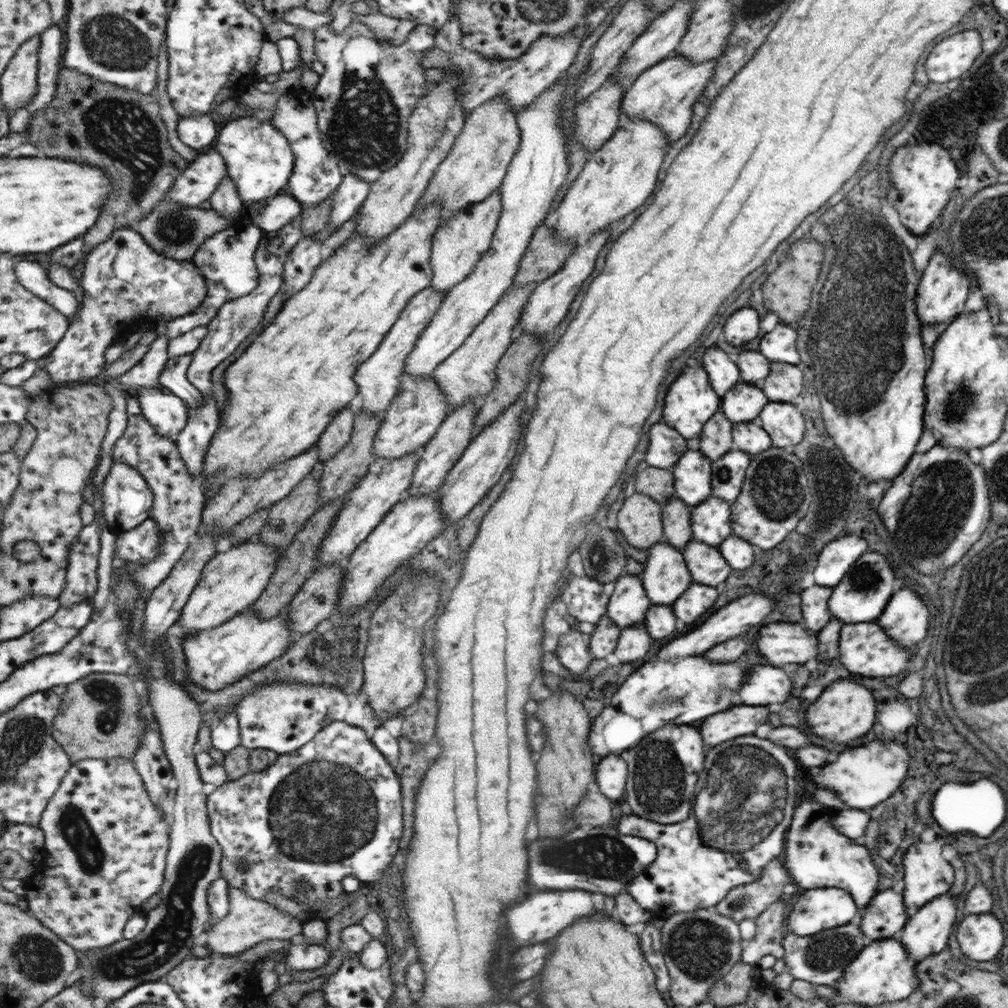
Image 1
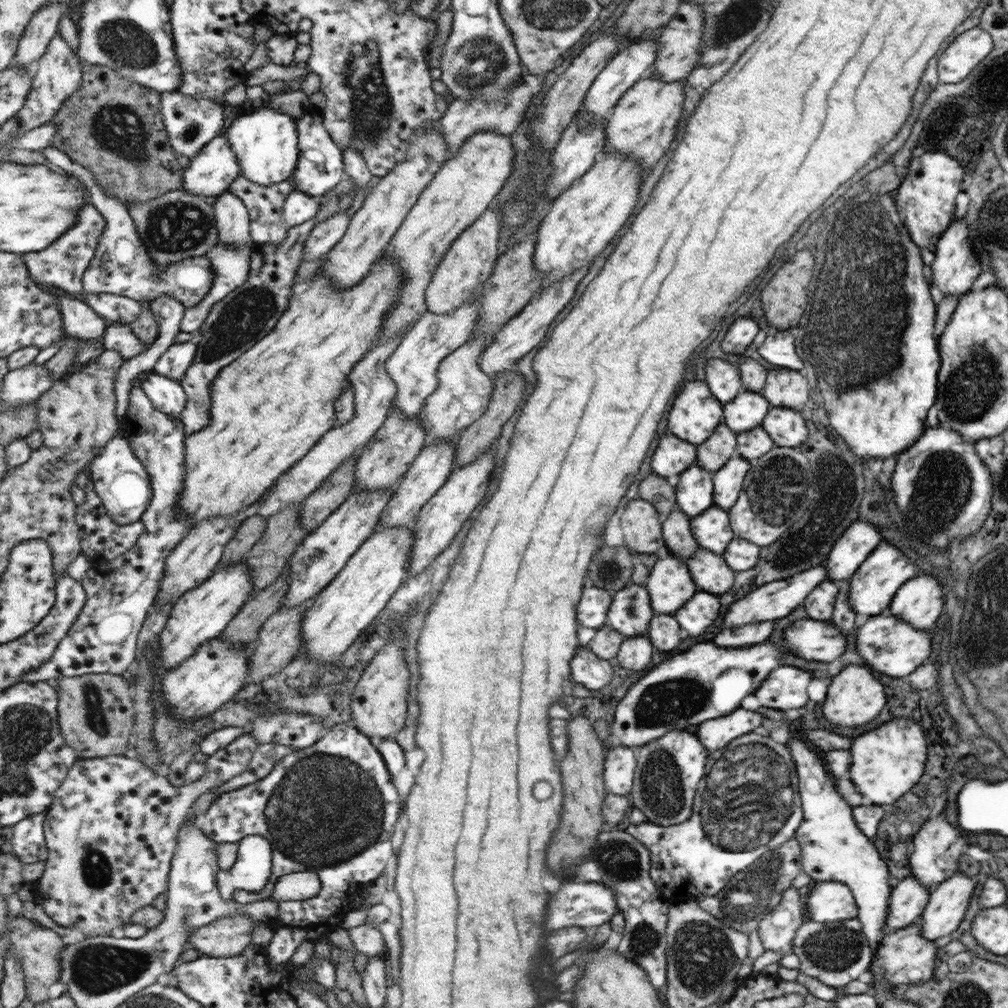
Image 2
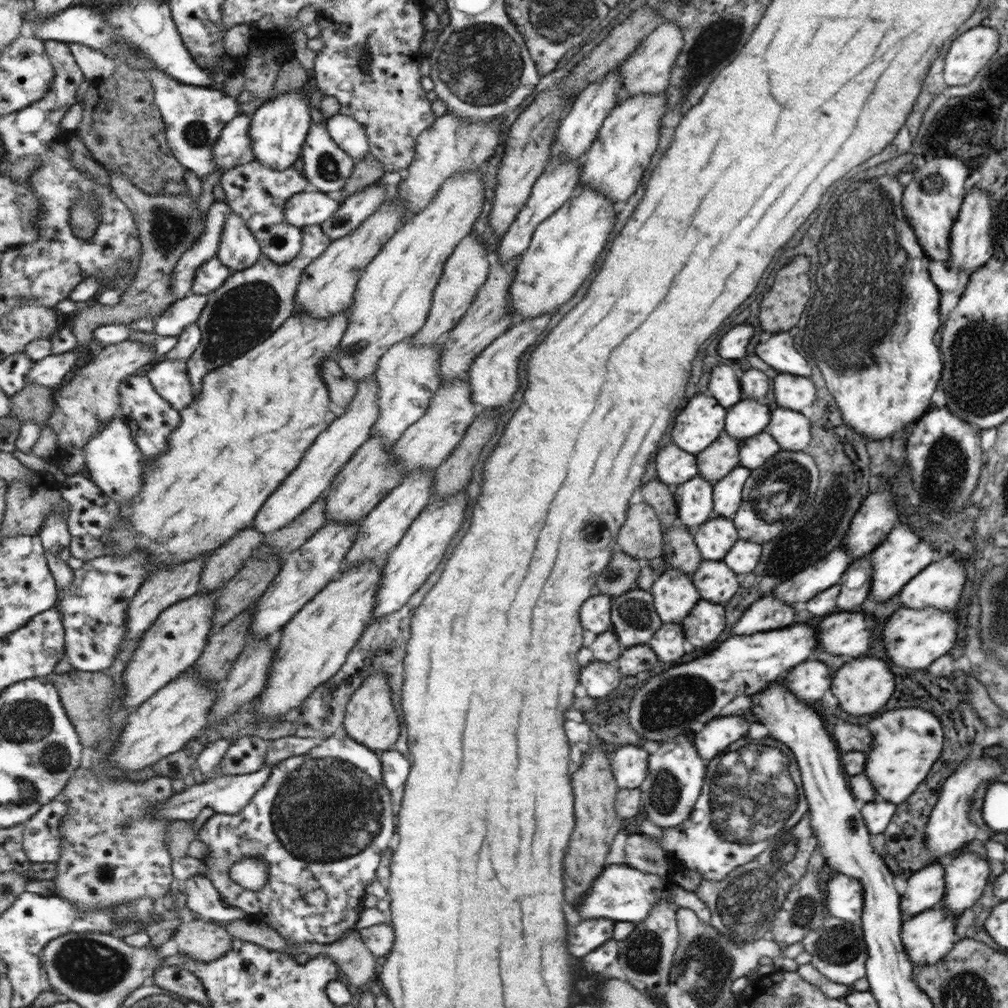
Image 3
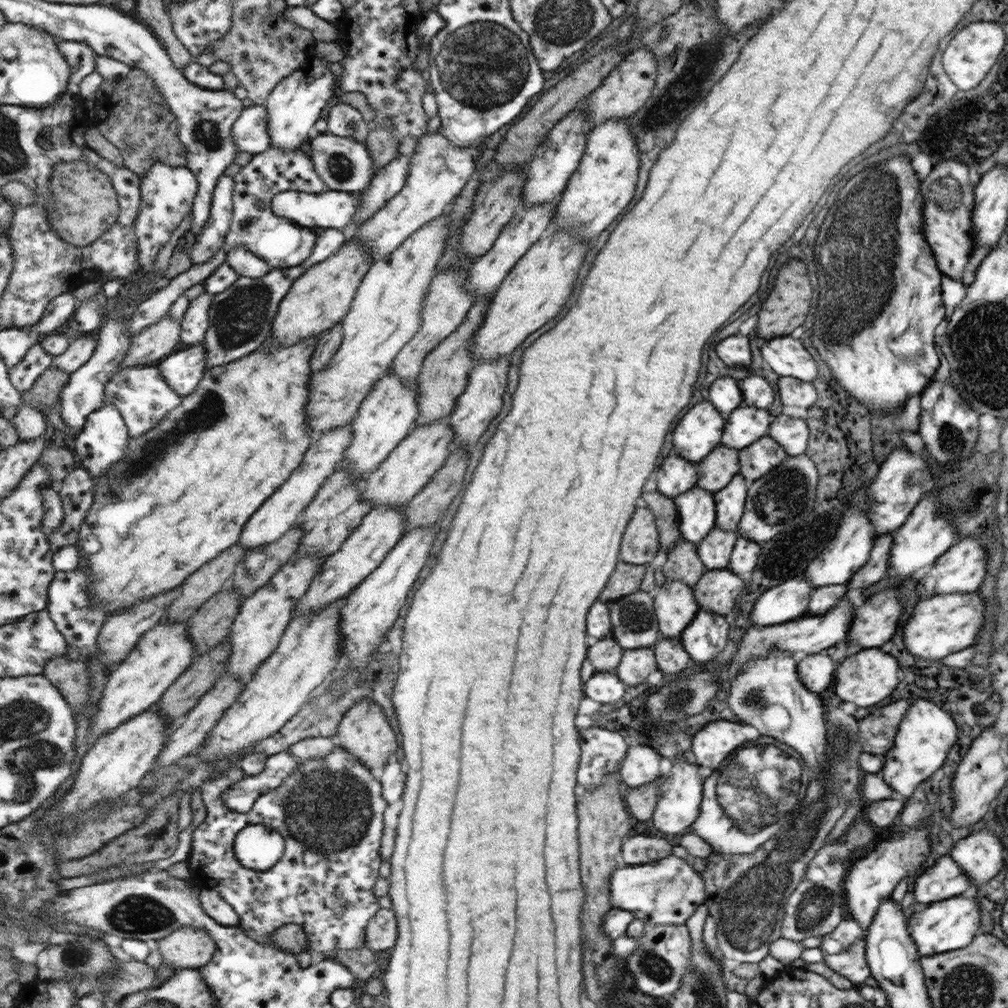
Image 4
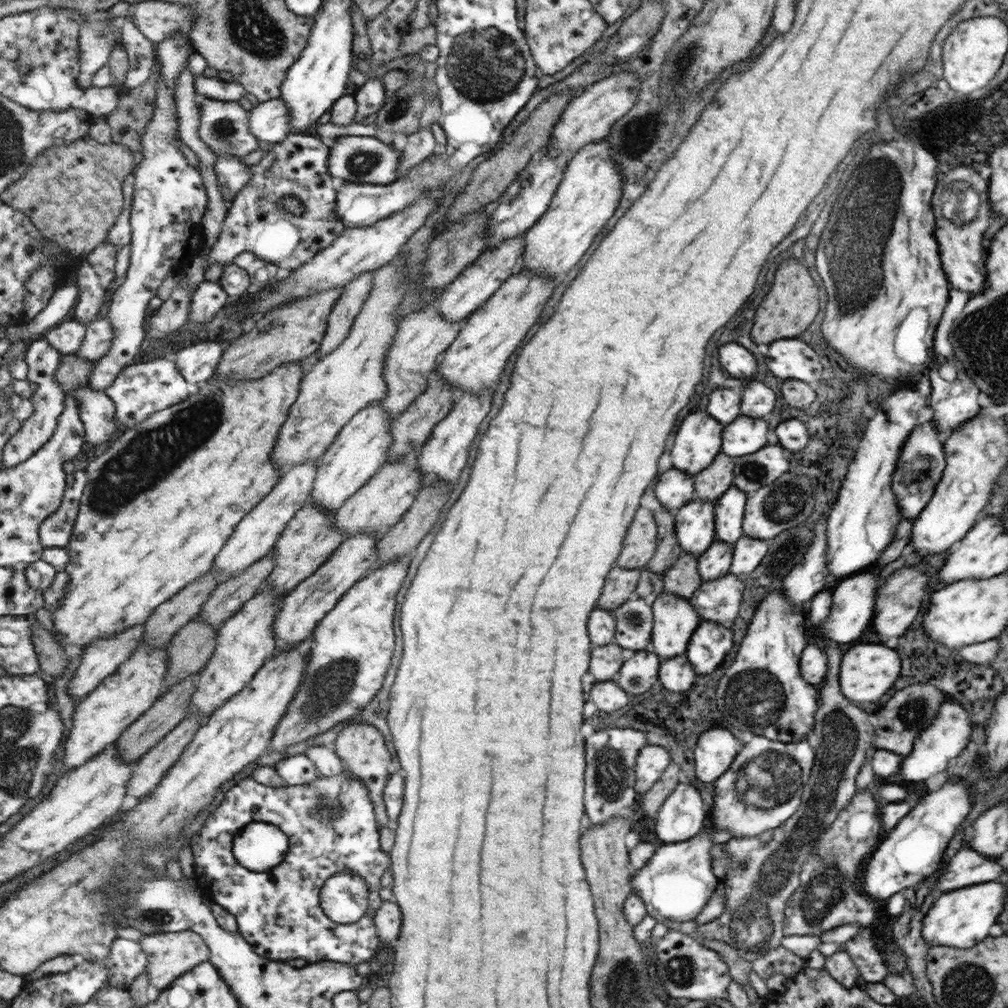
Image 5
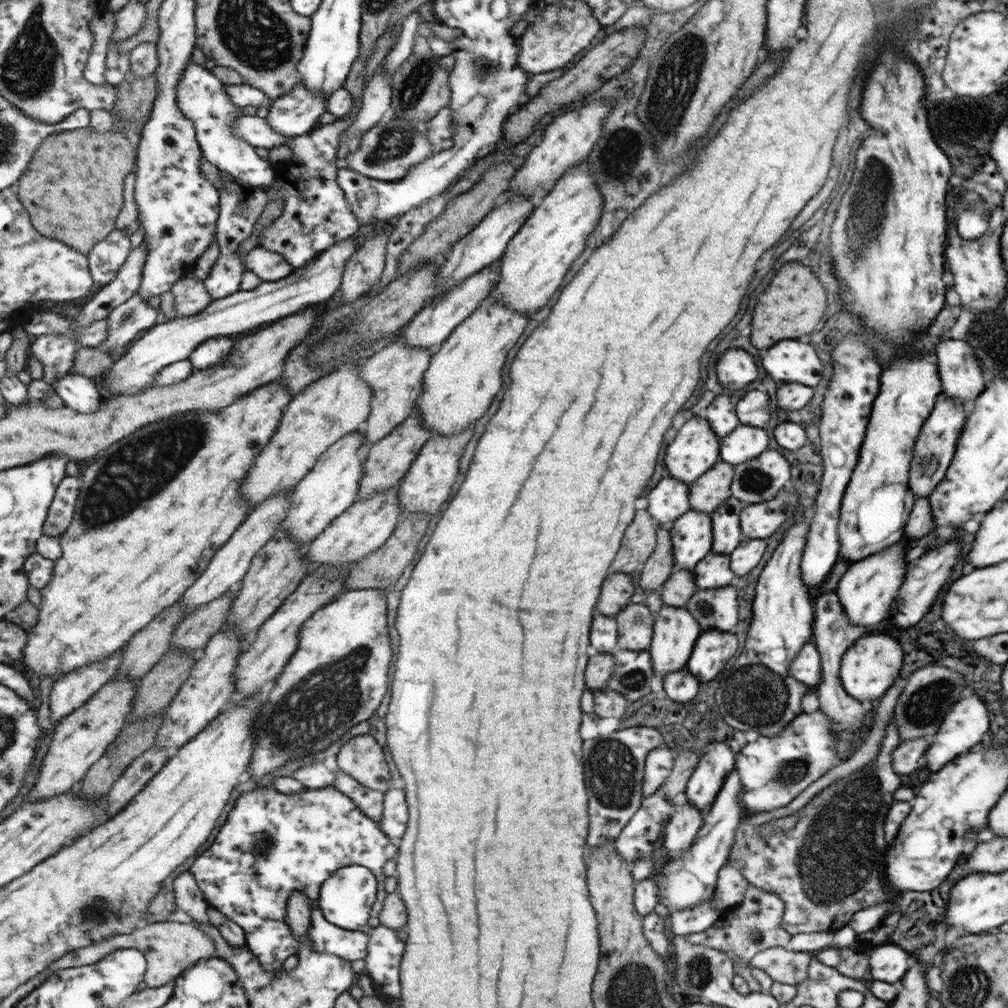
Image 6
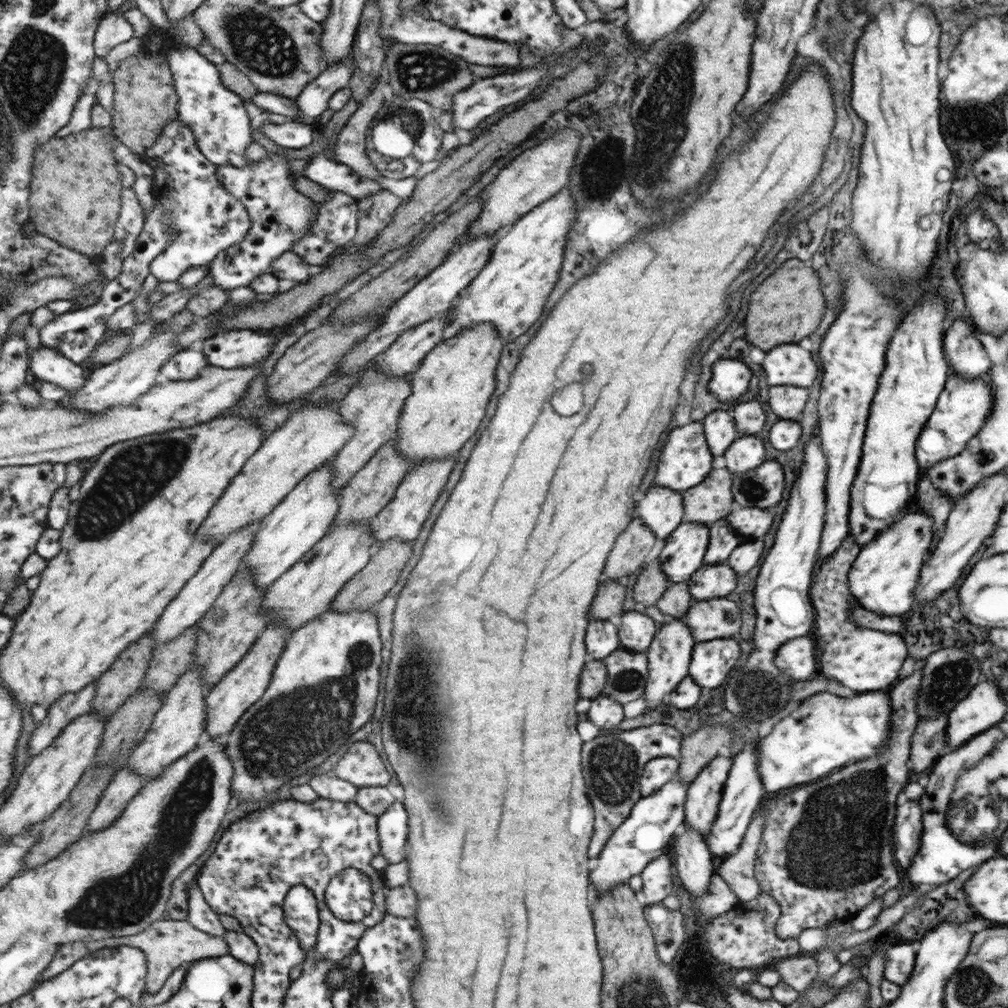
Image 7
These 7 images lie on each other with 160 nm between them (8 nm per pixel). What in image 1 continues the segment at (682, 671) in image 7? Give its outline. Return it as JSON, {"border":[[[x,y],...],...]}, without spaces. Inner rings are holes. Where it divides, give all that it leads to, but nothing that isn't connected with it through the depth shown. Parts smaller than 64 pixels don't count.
{"border":[[[665,541],[647,548],[644,563],[641,581],[652,604],[671,606],[692,583],[681,552]]]}

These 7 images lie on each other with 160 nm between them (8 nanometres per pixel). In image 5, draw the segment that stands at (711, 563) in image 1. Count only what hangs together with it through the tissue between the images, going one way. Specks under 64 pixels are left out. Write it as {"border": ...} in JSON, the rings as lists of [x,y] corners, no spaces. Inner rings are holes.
{"border":[[[728,572],[721,578],[701,584],[688,601],[693,609],[697,608],[697,612],[701,612],[701,621],[729,624],[739,612],[741,592],[743,584]]]}

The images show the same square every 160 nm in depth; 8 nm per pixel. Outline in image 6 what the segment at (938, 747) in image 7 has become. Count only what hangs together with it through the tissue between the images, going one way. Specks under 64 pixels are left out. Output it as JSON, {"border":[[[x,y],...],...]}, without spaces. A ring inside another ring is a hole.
{"border":[[[922,736],[911,740],[901,741],[891,751],[891,766],[895,774],[907,774],[913,772],[919,766],[919,760],[923,760],[927,745],[932,736]]]}

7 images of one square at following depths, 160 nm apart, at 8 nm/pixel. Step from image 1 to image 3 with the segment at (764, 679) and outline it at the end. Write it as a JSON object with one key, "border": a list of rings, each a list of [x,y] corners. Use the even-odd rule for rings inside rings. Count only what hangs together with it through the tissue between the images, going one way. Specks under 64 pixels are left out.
{"border":[[[809,658],[796,666],[797,668],[792,667],[786,674],[781,675],[785,678],[784,688],[795,694],[801,702],[821,698],[823,692],[829,688],[829,682],[832,682],[825,664]]]}

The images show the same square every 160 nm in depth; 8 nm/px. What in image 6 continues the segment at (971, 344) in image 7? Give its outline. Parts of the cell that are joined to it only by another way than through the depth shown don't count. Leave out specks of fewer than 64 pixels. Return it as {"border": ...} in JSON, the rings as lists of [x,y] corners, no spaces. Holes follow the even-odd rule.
{"border":[[[963,338],[941,339],[934,348],[940,372],[941,394],[969,407],[984,390],[980,361]]]}

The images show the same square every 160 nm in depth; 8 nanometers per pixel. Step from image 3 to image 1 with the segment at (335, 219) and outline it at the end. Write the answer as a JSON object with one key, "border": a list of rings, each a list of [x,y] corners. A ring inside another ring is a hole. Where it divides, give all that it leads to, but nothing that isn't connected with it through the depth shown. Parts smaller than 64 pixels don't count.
{"border":[[[312,237],[301,239],[284,264],[283,291],[290,297],[312,282],[316,268],[326,260],[319,255],[321,241],[313,240]]]}

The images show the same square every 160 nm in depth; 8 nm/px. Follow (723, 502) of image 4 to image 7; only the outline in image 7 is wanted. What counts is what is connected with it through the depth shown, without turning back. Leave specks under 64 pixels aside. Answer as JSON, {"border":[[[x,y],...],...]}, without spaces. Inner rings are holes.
{"border":[[[725,518],[711,523],[709,532],[711,538],[709,539],[708,551],[705,552],[705,564],[723,563],[732,554],[734,548],[739,545],[741,541],[739,534],[729,526]]]}

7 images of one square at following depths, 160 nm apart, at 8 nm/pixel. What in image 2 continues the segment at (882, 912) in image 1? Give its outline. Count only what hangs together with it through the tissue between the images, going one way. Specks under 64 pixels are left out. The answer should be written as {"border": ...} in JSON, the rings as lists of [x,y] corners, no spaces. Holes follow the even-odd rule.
{"border":[[[912,875],[898,881],[888,900],[883,933],[886,935],[916,922],[928,903],[929,892],[931,890],[917,882]]]}

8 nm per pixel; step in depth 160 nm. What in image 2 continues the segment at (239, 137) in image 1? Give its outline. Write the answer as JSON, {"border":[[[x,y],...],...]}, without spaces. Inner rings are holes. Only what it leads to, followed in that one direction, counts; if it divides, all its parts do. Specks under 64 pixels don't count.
{"border":[[[266,106],[236,118],[225,134],[241,161],[242,175],[261,186],[279,184],[292,178],[300,163],[300,134],[297,128],[297,118]]]}

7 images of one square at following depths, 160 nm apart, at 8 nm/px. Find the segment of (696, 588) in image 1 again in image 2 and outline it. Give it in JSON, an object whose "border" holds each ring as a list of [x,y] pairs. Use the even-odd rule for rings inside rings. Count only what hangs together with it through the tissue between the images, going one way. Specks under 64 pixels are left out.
{"border":[[[698,590],[697,596],[681,608],[681,612],[673,614],[681,632],[689,636],[703,636],[707,634],[719,618],[719,600],[717,596]]]}

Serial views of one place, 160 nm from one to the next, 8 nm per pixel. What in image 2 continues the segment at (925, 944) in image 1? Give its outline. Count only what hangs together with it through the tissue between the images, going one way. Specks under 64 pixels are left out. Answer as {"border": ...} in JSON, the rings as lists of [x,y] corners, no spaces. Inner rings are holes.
{"border":[[[954,872],[929,892],[928,903],[917,920],[921,936],[925,940],[933,942],[937,938],[949,936],[959,926],[975,888],[973,879],[975,878],[967,878],[961,876],[960,872]]]}

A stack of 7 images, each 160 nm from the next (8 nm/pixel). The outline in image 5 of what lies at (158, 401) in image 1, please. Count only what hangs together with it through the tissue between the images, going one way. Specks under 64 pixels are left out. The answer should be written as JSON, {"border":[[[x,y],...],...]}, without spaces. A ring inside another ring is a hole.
{"border":[[[210,339],[182,348],[173,359],[190,387],[196,389],[216,376],[224,349],[225,343]]]}

